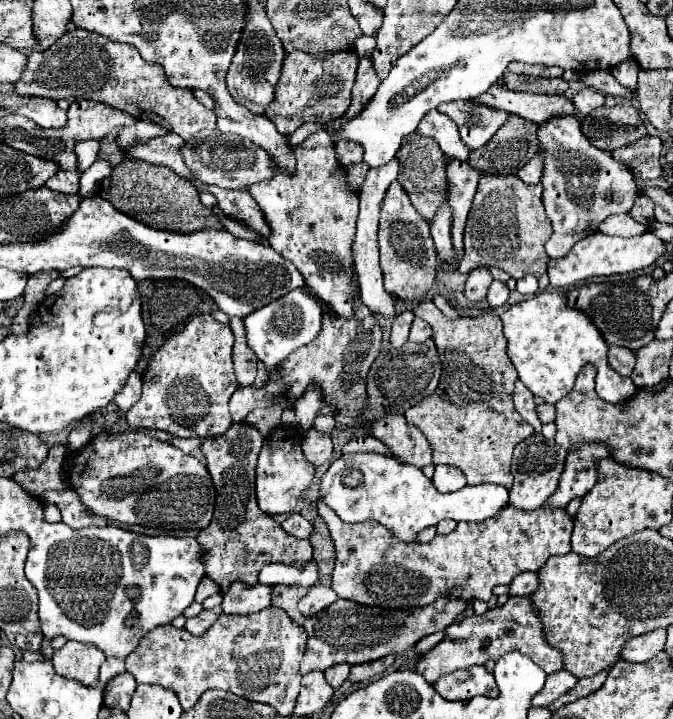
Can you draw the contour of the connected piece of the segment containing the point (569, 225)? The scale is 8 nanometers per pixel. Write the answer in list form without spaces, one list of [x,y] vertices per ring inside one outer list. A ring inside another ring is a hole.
[[[576,116],[550,118],[544,126],[538,126],[538,140],[540,140],[540,154],[544,156],[544,176],[542,176],[544,196],[542,200],[544,200],[546,214],[554,228],[554,234],[546,242],[546,252],[550,258],[564,258],[578,240],[598,232],[598,226],[608,216],[630,212],[634,206],[634,200],[638,198],[638,186],[634,182],[632,172],[624,164],[616,162],[608,152],[598,150],[586,140]]]

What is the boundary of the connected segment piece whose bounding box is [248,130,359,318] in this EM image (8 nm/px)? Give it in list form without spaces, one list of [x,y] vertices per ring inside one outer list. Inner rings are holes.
[[[326,130],[314,132],[302,146],[294,148],[296,154],[296,176],[290,176],[288,172],[280,170],[278,176],[272,180],[260,182],[250,186],[252,198],[258,202],[258,206],[264,210],[266,222],[272,228],[270,246],[290,260],[298,272],[302,272],[306,286],[326,304],[330,304],[334,311],[346,318],[354,314],[354,294],[359,292],[359,285],[352,260],[352,242],[356,234],[356,218],[358,218],[358,194],[350,190],[346,184],[344,168],[334,158],[334,144]]]

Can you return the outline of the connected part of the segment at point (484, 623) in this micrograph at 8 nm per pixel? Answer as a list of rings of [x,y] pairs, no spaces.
[[[514,596],[504,606],[488,610],[482,616],[478,616],[478,614],[466,616],[466,618],[454,622],[452,626],[448,626],[444,634],[446,634],[444,640],[430,652],[422,654],[416,664],[418,674],[422,674],[426,678],[426,682],[430,682],[430,684],[434,684],[440,676],[444,676],[448,672],[468,668],[474,664],[486,664],[486,660],[490,660],[490,658],[498,660],[500,656],[504,656],[506,652],[512,652],[512,650],[520,650],[522,654],[530,656],[546,674],[562,670],[562,654],[544,642],[542,622],[538,620],[538,616],[532,610],[530,596]]]

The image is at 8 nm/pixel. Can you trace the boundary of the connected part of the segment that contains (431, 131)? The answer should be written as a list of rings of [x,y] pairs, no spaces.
[[[430,110],[422,118],[422,122],[418,126],[418,134],[434,138],[446,154],[468,162],[470,150],[466,150],[466,146],[462,146],[462,138],[458,138],[458,126],[454,126],[454,122],[448,116],[440,114],[438,110]]]

